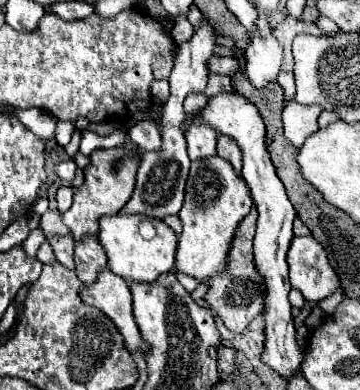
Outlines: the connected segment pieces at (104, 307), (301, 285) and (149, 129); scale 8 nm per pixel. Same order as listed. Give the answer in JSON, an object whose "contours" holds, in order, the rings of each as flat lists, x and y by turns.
{"contours":[[[101,270,97,274,97,280,91,286,85,286,81,290,81,300,85,304,95,306,103,314,107,314,115,326,121,330,125,338,127,350,141,350,145,352,147,344,139,336,139,328,135,324,133,316,133,300,131,300,131,290,127,282,121,276,115,276,111,270]],[[295,236,287,252,289,282,305,300,317,302,339,288,339,278,331,268,325,248,313,236]],[[145,120,145,122,135,124,129,130,129,138,141,150,159,150,161,148,161,136,159,136,157,124,153,120]]]}

